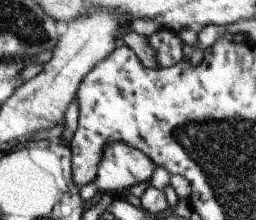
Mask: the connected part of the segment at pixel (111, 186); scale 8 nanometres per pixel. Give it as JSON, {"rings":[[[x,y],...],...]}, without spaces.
{"rings":[[[125,142],[110,143],[105,146],[95,184],[99,194],[121,192],[135,184],[150,182],[156,165],[147,154]]]}

